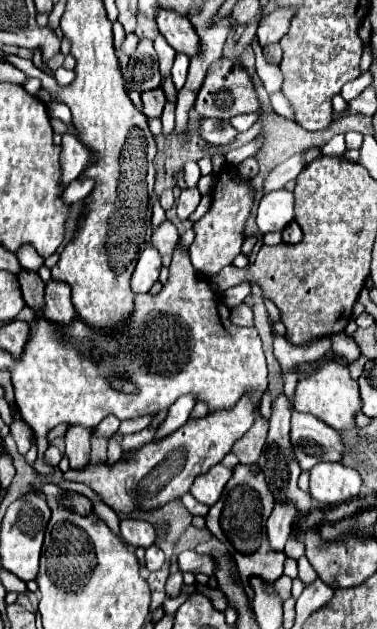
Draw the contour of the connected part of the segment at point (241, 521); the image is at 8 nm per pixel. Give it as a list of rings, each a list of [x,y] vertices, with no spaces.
[[[237,465],[233,471],[233,477],[225,485],[225,493],[221,499],[209,509],[205,521],[207,529],[227,547],[229,555],[233,557],[237,571],[239,571],[239,581],[247,595],[251,593],[249,579],[259,575],[265,581],[273,583],[283,575],[283,563],[285,563],[285,553],[275,551],[269,545],[267,539],[267,529],[265,521],[269,519],[269,513],[273,509],[273,493],[269,493],[265,475],[257,465]]]

